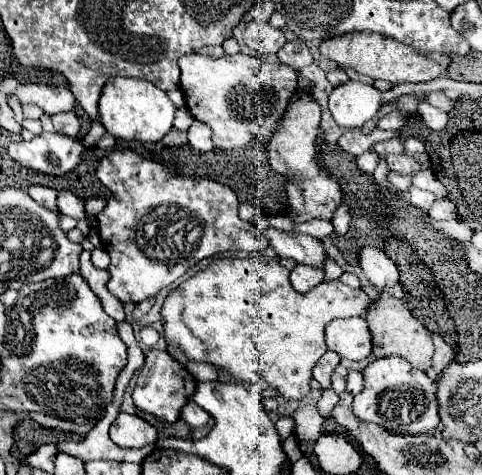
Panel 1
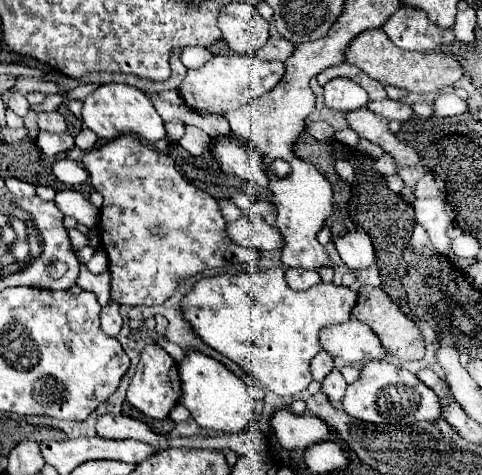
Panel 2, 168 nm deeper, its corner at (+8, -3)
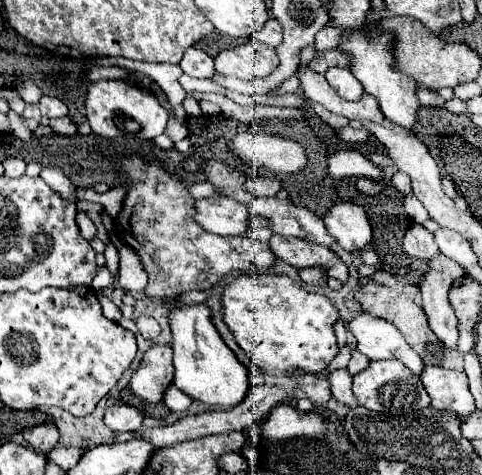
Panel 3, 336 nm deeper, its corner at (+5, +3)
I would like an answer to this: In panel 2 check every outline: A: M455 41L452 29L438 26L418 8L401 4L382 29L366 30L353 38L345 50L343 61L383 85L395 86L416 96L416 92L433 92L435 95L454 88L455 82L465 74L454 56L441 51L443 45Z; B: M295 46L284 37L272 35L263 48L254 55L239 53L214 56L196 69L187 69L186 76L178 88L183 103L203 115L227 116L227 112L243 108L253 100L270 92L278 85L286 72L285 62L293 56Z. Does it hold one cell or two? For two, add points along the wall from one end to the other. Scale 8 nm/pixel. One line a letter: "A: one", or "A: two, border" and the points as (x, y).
A: two, border (382, 29), (394, 43), (404, 49), (417, 51), (440, 49)
B: two, border (254, 54), (258, 59), (276, 60), (284, 63)

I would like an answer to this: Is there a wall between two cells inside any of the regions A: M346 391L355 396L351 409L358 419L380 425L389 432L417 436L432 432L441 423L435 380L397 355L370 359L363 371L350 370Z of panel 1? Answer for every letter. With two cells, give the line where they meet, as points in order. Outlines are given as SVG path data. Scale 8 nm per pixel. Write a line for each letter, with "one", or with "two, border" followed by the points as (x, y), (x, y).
A: two, border (361, 371), (362, 387), (354, 395)

